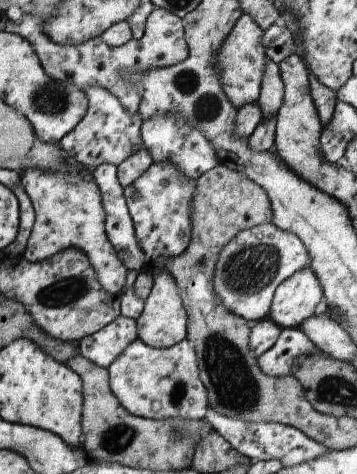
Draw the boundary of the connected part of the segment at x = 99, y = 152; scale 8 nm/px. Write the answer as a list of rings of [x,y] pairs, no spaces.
[[[89,86],[86,96],[89,98],[89,111],[82,123],[59,144],[71,161],[89,172],[95,171],[103,164],[117,167],[125,158],[129,158],[144,146],[140,134],[141,114],[139,112],[129,114],[117,96],[113,96],[109,90],[99,86]]]

